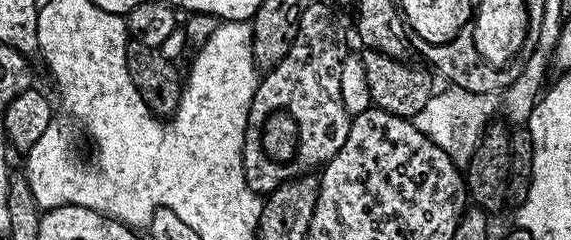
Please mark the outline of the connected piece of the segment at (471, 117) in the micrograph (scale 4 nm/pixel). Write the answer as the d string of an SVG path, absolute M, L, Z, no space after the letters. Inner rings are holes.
M452 85L445 87L444 91L439 89L431 94L429 101L425 101L425 109L413 117L413 122L417 130L433 141L433 145L445 149L456 167L463 169L473 157L473 149L477 149L483 130L496 118L495 107L491 103L483 103L482 94Z

